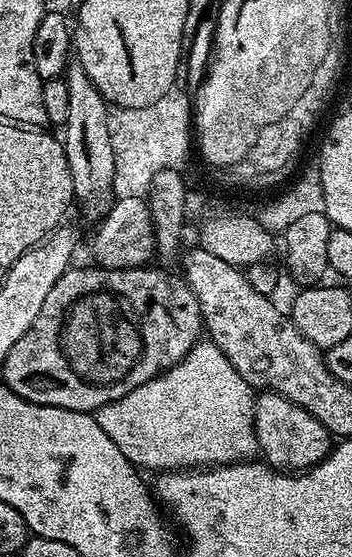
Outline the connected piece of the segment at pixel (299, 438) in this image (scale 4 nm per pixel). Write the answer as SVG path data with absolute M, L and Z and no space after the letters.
M261 392L254 402L254 432L259 454L273 469L297 473L314 467L330 452L332 436L313 415L286 397Z

